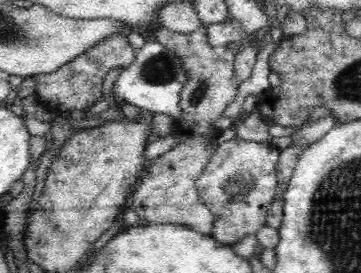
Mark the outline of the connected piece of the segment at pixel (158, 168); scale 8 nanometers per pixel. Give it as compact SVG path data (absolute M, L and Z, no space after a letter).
M204 24L191 34L174 33L160 28L155 33L155 39L184 61L187 83L181 91L180 108L183 115L177 119L177 131L188 138L149 161L147 169L139 176L134 191L129 194L131 202L128 203L128 209L137 213L140 223L179 224L196 232L211 234L214 217L211 210L201 202L196 181L213 157L213 141L221 132L212 125L223 117L223 111L236 97L239 87L234 80L236 52L231 46L211 46L207 42Z

